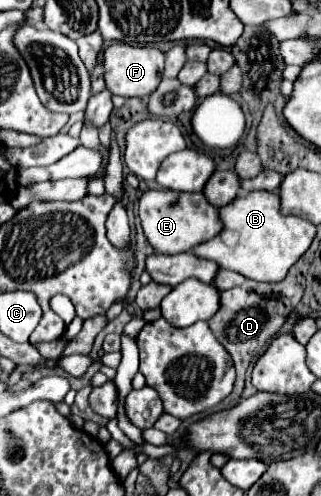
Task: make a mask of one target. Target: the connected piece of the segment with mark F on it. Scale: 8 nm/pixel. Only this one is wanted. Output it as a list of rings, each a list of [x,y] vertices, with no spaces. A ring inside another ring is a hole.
[[[114,42],[112,46],[108,46],[104,50],[104,80],[106,80],[106,88],[112,94],[120,94],[124,98],[132,98],[132,96],[148,96],[152,94],[162,76],[160,72],[164,70],[164,52],[158,48],[150,48],[150,46],[130,46],[124,42]]]

